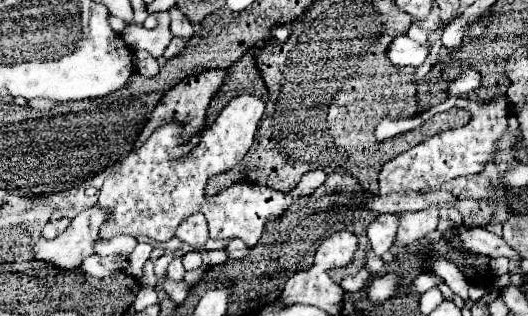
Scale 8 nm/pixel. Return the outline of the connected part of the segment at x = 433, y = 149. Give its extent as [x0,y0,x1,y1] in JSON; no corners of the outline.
[378,99,508,195]

